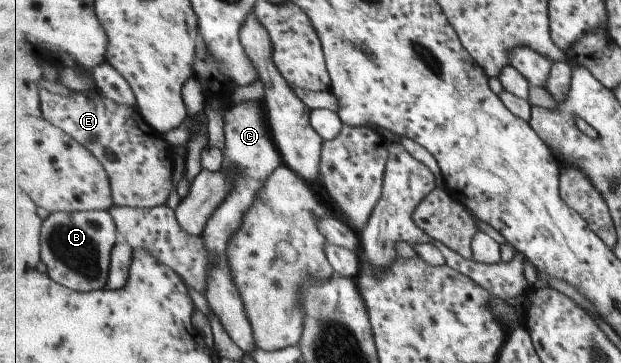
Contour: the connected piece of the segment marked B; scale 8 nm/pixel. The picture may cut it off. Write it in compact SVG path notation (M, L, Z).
M109 210L53 212L44 215L41 232L44 272L78 292L103 290L108 285L112 251L119 242L116 221Z

